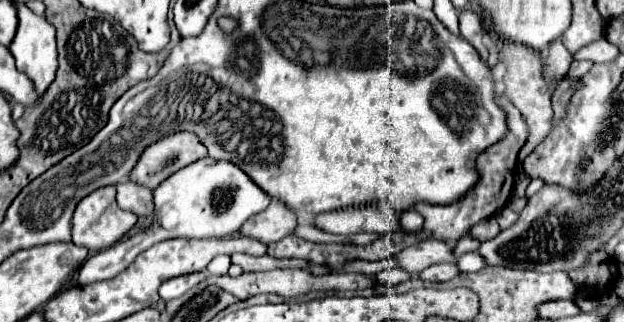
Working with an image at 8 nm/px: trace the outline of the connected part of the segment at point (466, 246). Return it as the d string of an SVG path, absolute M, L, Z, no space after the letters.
M464 236L464 238L460 238L460 240L458 240L458 244L456 244L452 250L454 250L454 254L456 254L456 256L460 256L460 254L464 254L464 252L478 250L478 246L480 246L480 242L478 242L478 240L474 240L474 238L470 238L470 236Z

